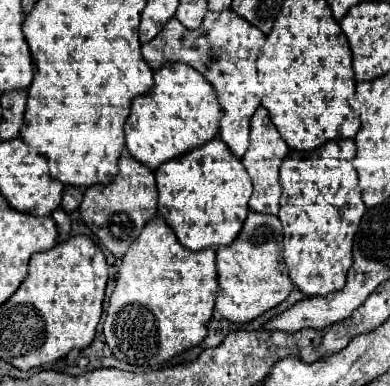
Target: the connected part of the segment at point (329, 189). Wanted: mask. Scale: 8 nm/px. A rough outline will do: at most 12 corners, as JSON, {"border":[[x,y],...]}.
{"border":[[352,139],[280,165],[292,283],[342,289],[366,211]]}

